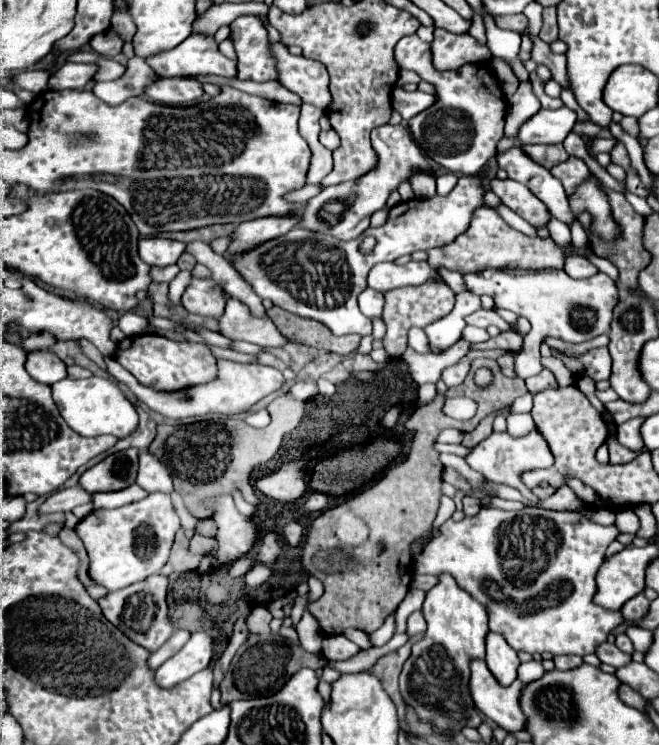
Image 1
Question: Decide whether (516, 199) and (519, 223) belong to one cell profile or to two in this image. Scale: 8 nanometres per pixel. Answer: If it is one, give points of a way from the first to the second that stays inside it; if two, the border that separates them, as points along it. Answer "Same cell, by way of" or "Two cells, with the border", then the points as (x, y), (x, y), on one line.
Two cells, with the border (502, 203), (508, 206), (509, 209), (512, 209), (516, 214), (522, 216), (524, 220), (527, 220), (527, 223), (529, 223), (529, 225), (537, 227)

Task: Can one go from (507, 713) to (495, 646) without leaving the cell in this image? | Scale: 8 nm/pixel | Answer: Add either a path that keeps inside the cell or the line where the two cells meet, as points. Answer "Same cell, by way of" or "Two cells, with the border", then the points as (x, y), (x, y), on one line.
Two cells, with the border (484, 659), (490, 672), (492, 672), (494, 678), (502, 686), (509, 686), (517, 677)

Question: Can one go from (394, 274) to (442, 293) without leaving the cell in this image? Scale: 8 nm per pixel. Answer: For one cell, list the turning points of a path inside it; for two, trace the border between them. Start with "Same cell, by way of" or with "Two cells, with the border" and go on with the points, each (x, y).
Two cells, with the border (384, 293), (404, 286), (419, 286), (424, 284), (424, 282), (433, 280), (434, 278), (440, 278)

